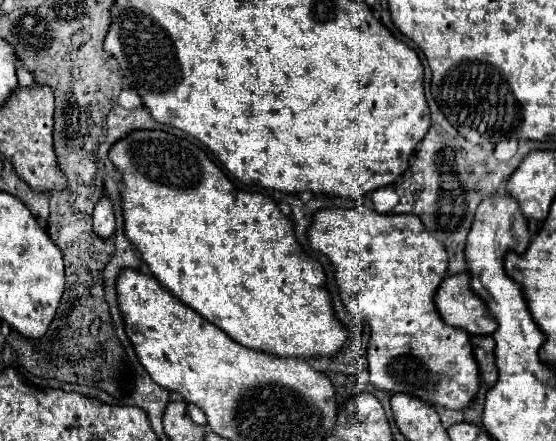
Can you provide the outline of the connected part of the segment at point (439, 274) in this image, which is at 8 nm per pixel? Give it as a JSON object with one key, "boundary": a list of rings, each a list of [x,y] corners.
{"boundary":[[[366,206],[348,210],[328,208],[314,214],[308,238],[316,252],[330,258],[347,313],[354,320],[368,322],[372,328],[366,353],[370,382],[380,390],[406,392],[430,406],[444,406],[450,410],[470,408],[482,384],[478,364],[472,354],[468,332],[448,326],[434,304],[434,294],[448,270],[448,254],[444,244],[426,232],[422,220],[416,214],[378,214]]]}

